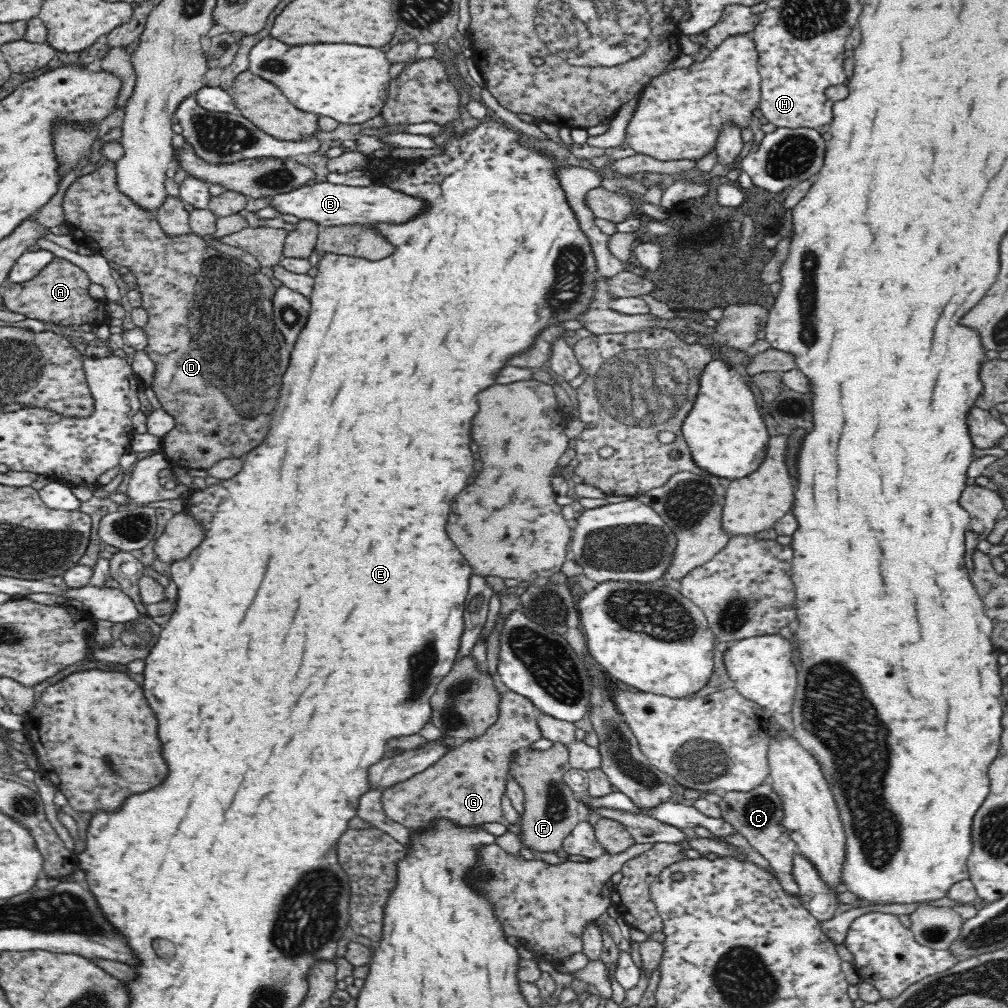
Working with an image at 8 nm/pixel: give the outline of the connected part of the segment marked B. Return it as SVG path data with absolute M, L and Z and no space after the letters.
M329 181L304 185L286 194L275 194L272 197L272 207L280 216L290 214L299 220L311 220L324 228L342 225L374 225L379 222L408 222L414 214L422 212L424 202L412 196L400 194L397 190L388 188L385 184L370 186L347 186L332 184Z

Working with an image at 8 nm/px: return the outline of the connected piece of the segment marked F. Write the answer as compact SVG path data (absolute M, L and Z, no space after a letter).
M554 743L549 750L518 749L517 757L510 760L511 774L523 788L524 813L520 816L522 832L520 840L532 852L556 852L562 848L563 840L581 822L578 816L580 801L574 798L574 791L564 781L564 774L571 769L568 749L561 743Z

